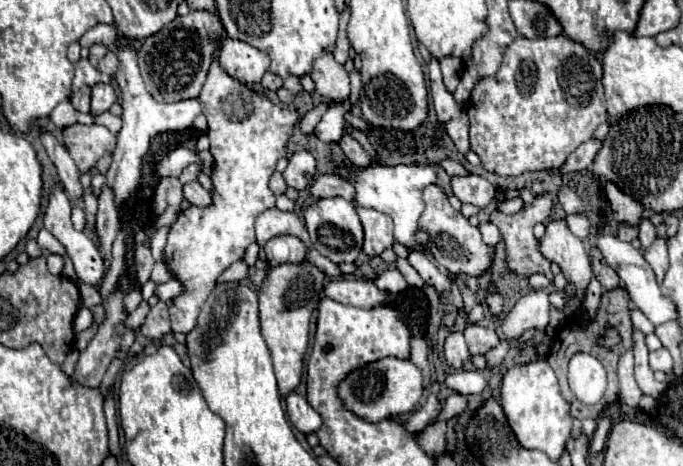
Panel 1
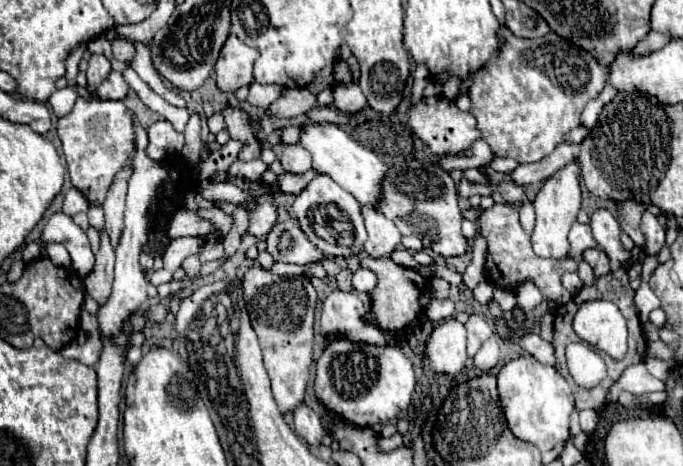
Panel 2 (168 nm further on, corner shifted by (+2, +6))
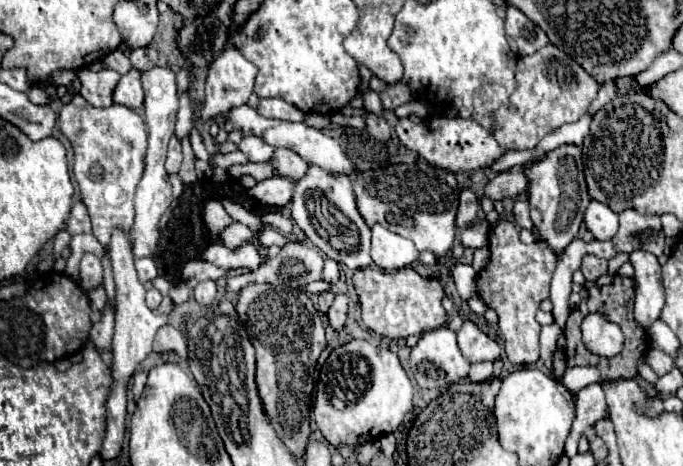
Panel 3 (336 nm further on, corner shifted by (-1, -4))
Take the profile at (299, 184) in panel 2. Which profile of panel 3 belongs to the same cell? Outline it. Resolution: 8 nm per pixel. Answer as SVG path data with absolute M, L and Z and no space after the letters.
M271 176L263 182L257 182L255 188L249 190L251 196L255 196L263 206L285 206L291 202L293 198L293 192L295 192L295 182L291 178L285 178L285 176Z

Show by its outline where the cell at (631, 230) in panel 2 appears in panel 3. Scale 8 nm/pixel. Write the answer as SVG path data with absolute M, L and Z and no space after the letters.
M635 250L631 254L631 264L635 268L635 320L649 328L653 320L659 318L665 306L665 290L661 284L661 266L657 258L645 250Z

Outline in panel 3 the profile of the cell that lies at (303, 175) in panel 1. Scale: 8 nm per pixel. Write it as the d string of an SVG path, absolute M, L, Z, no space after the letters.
M277 148L275 156L271 158L271 164L279 176L287 176L291 180L301 180L309 170L309 164L299 154L285 148Z

